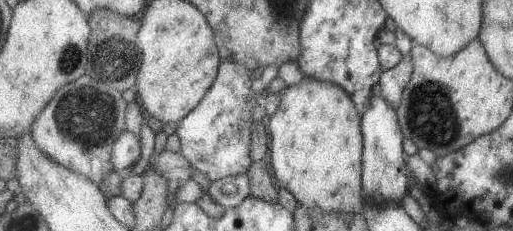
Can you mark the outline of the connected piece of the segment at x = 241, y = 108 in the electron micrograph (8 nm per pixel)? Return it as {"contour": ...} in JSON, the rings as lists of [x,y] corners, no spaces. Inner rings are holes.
{"contour":[[[220,59],[218,74],[211,89],[187,117],[178,121],[176,134],[181,143],[180,152],[194,169],[211,181],[245,174],[253,163],[250,149],[253,107],[263,102],[263,96],[251,88],[250,77],[254,72],[241,63]]]}

